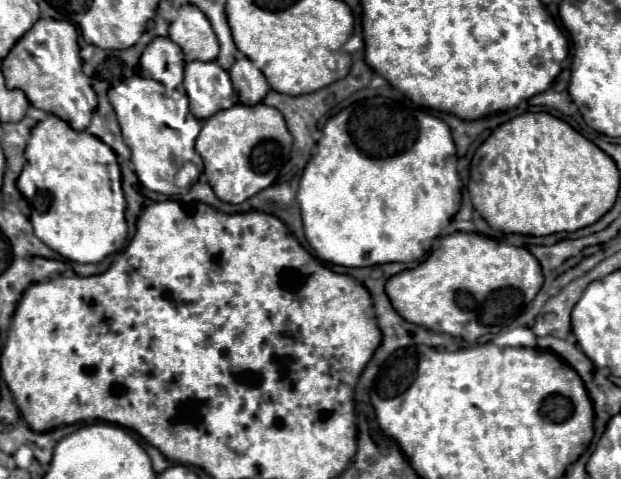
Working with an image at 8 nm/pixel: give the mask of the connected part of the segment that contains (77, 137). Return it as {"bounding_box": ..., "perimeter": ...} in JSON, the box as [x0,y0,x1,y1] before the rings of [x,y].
{"bounding_box":[18,114,128,264],"perimeter":[[[50,114],[32,128],[32,136],[26,146],[26,166],[18,178],[18,188],[32,208],[30,220],[34,234],[60,256],[78,264],[90,264],[100,262],[126,246],[128,228],[121,171],[116,154],[100,138],[88,132],[76,132],[64,120]]]}

